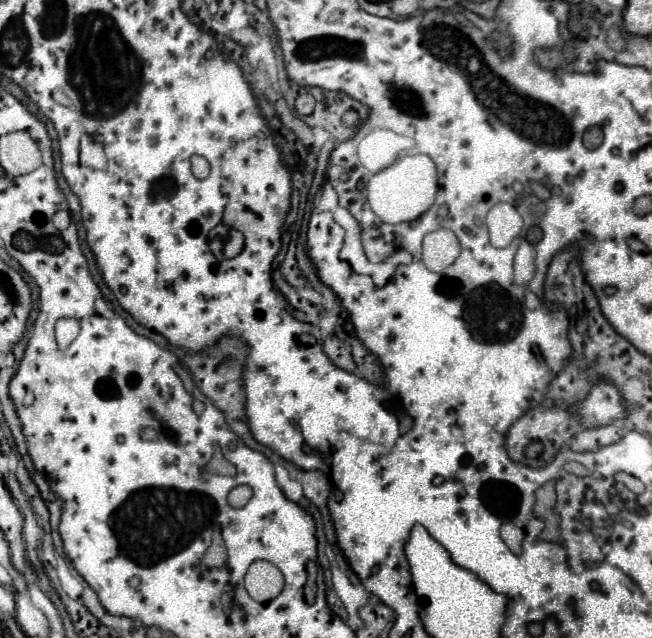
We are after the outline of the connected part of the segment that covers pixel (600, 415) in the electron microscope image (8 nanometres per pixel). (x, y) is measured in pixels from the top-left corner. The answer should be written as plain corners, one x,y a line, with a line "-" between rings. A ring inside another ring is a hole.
604,380
592,386
588,400
584,404
578,404
576,410
582,416
584,428
610,424
612,420
624,418
624,402
620,392
616,390
614,384
608,384

